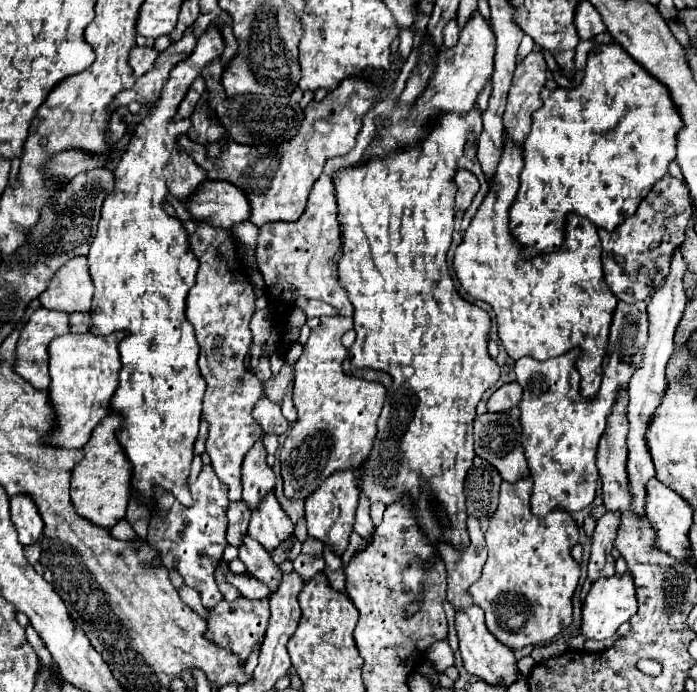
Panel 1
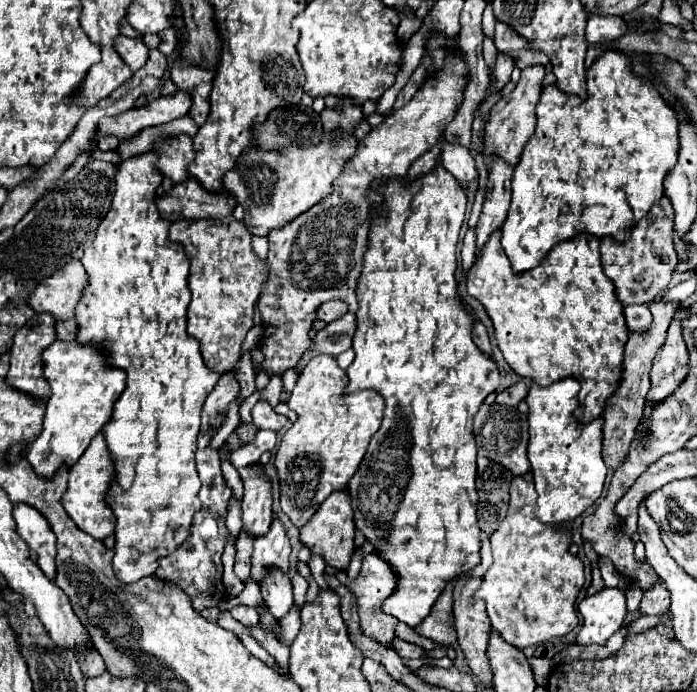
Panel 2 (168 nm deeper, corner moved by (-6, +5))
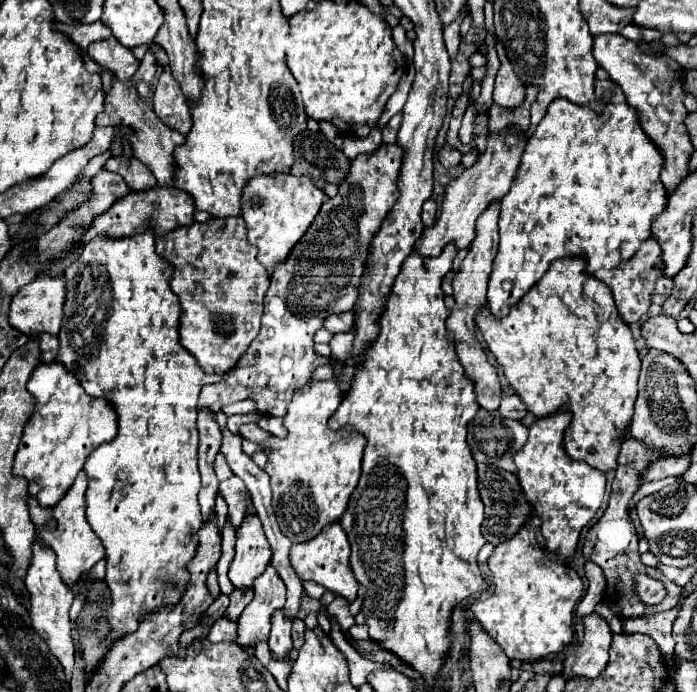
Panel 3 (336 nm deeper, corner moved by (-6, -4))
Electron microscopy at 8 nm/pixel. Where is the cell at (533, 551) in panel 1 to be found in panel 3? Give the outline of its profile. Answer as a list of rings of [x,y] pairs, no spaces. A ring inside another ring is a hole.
[[[534,514],[514,538],[496,546],[494,554],[488,558],[488,568],[496,586],[494,596],[470,608],[480,626],[486,628],[488,636],[498,642],[510,660],[530,664],[560,652],[572,642],[574,608],[582,596],[582,580],[576,570],[564,564],[542,564],[544,552],[536,540],[541,523]]]

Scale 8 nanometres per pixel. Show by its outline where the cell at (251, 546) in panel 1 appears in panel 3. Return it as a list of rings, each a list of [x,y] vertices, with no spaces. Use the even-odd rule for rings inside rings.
[[[278,610],[272,616],[272,630],[270,630],[270,638],[268,638],[270,652],[274,654],[276,660],[282,660],[282,662],[288,660],[288,654],[292,650],[290,628],[292,628],[292,622],[282,616],[282,610]]]

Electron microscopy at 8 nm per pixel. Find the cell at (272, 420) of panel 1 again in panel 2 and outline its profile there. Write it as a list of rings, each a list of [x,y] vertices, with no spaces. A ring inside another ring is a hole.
[[[260,399],[260,401],[254,405],[254,409],[252,409],[252,421],[254,421],[254,425],[256,425],[258,429],[280,431],[280,429],[288,423],[288,417],[278,415],[268,401]]]

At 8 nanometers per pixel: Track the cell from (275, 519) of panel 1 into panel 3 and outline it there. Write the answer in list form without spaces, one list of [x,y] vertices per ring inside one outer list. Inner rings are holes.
[[[268,566],[266,572],[254,580],[254,600],[244,608],[240,620],[238,620],[238,638],[236,644],[240,648],[254,648],[258,642],[268,640],[268,632],[270,632],[270,618],[276,610],[280,610],[286,602],[286,586],[282,586],[282,578],[278,576],[278,572]]]

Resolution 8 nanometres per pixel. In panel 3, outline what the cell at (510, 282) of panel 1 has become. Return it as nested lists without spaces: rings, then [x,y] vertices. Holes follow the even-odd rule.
[[[582,258],[554,260],[544,278],[522,296],[506,318],[496,320],[488,308],[482,308],[482,314],[476,316],[476,324],[482,330],[490,352],[502,366],[510,386],[522,396],[522,402],[536,418],[554,416],[564,410],[572,414],[572,422],[564,432],[566,454],[574,460],[588,462],[604,474],[614,470],[620,444],[628,434],[626,430],[630,428],[634,414],[640,354],[628,324],[618,318],[610,290],[594,276],[586,274],[586,262]]]

